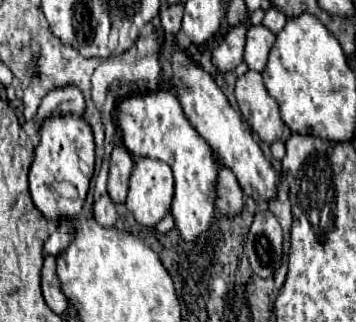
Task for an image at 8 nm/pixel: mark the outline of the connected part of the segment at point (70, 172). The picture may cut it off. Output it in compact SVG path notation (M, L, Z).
M60 114L46 118L40 128L40 142L30 166L30 194L36 208L52 222L82 212L94 174L94 134L82 116Z

